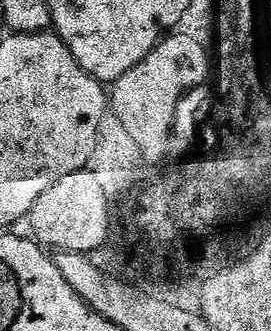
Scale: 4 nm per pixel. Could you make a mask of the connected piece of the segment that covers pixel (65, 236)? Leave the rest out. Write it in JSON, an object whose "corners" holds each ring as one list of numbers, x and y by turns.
{"corners":[[88,167,79,169,76,173,66,175,66,179,58,179,58,183,49,187,38,198,38,203,34,203,30,214,33,220,31,232,35,240,49,250,90,254,107,246,110,226,114,221,108,206,110,200,98,183,98,176]]}

